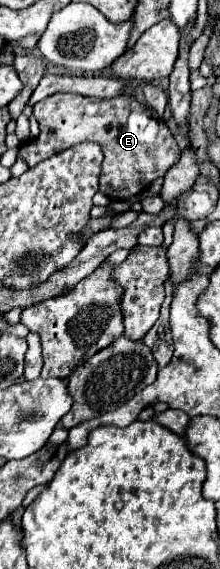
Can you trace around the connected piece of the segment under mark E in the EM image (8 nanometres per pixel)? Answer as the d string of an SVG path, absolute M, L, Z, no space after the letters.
M54 93L34 105L34 117L40 123L40 135L20 145L18 157L24 159L28 167L34 167L72 145L96 141L104 153L100 191L112 201L122 201L146 191L154 179L164 177L180 155L172 133L162 129L162 123L144 105L124 93L106 101L72 93Z

